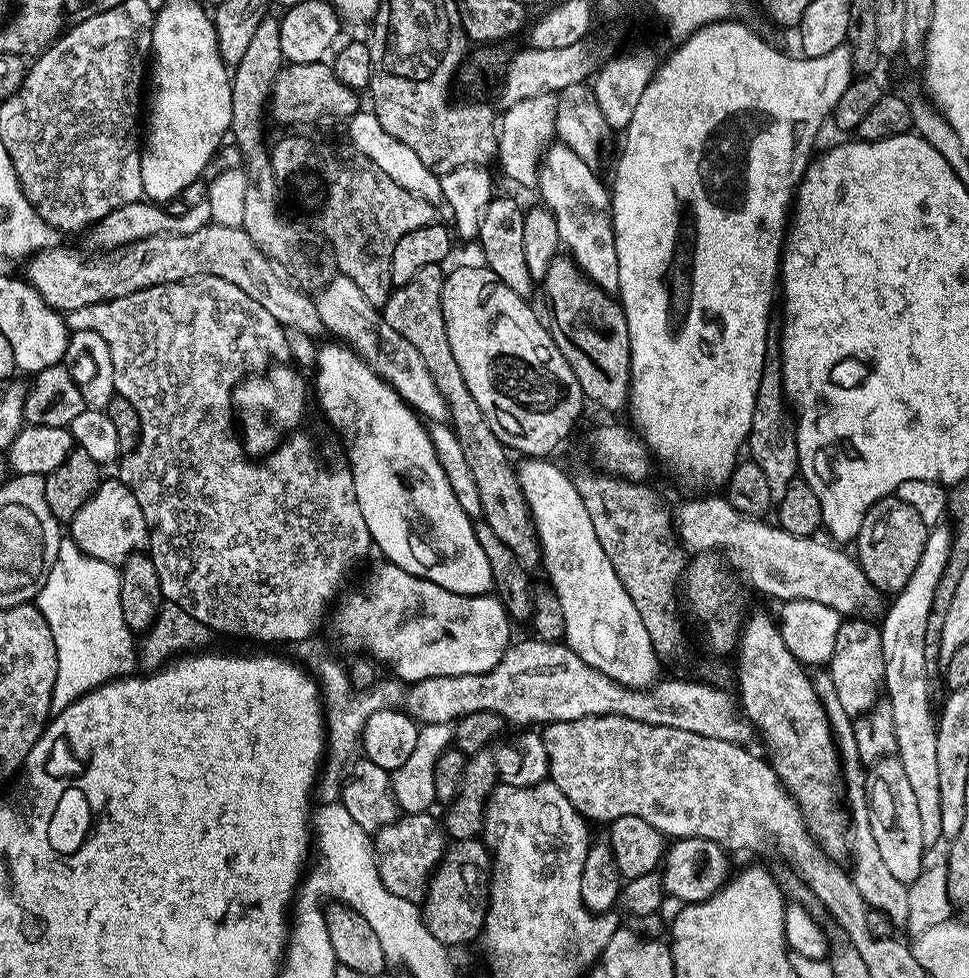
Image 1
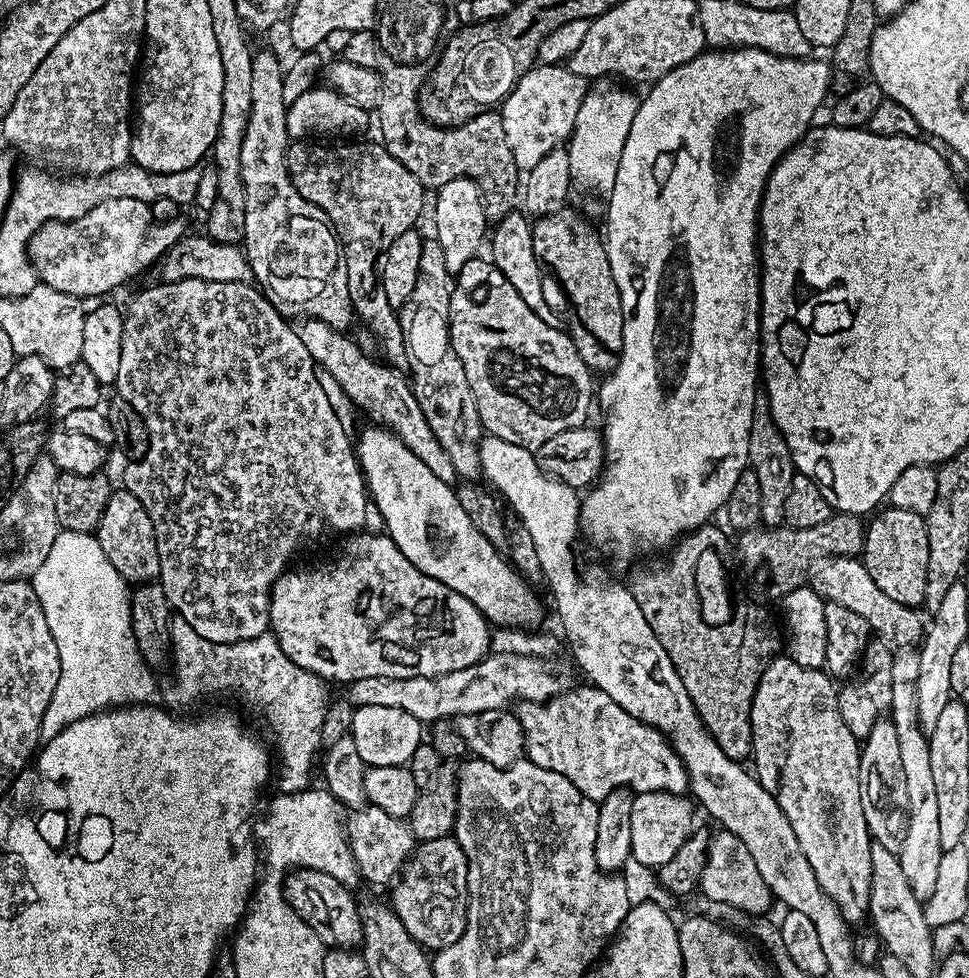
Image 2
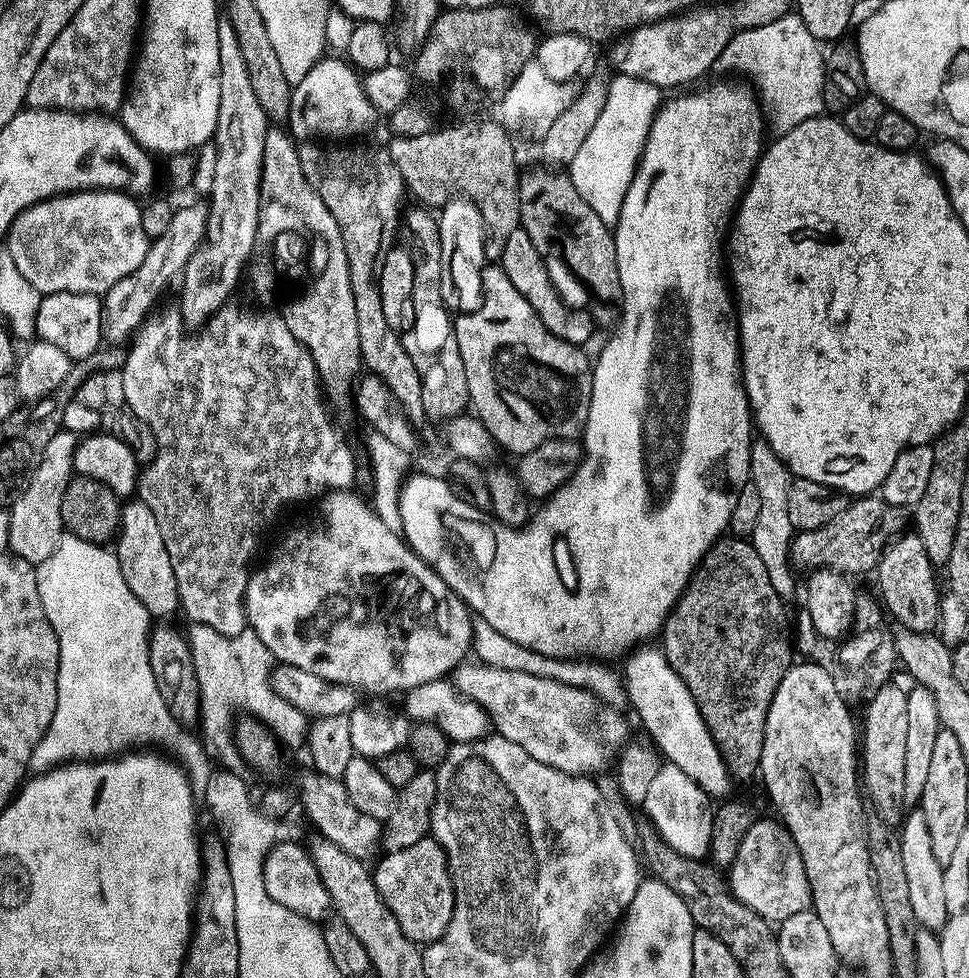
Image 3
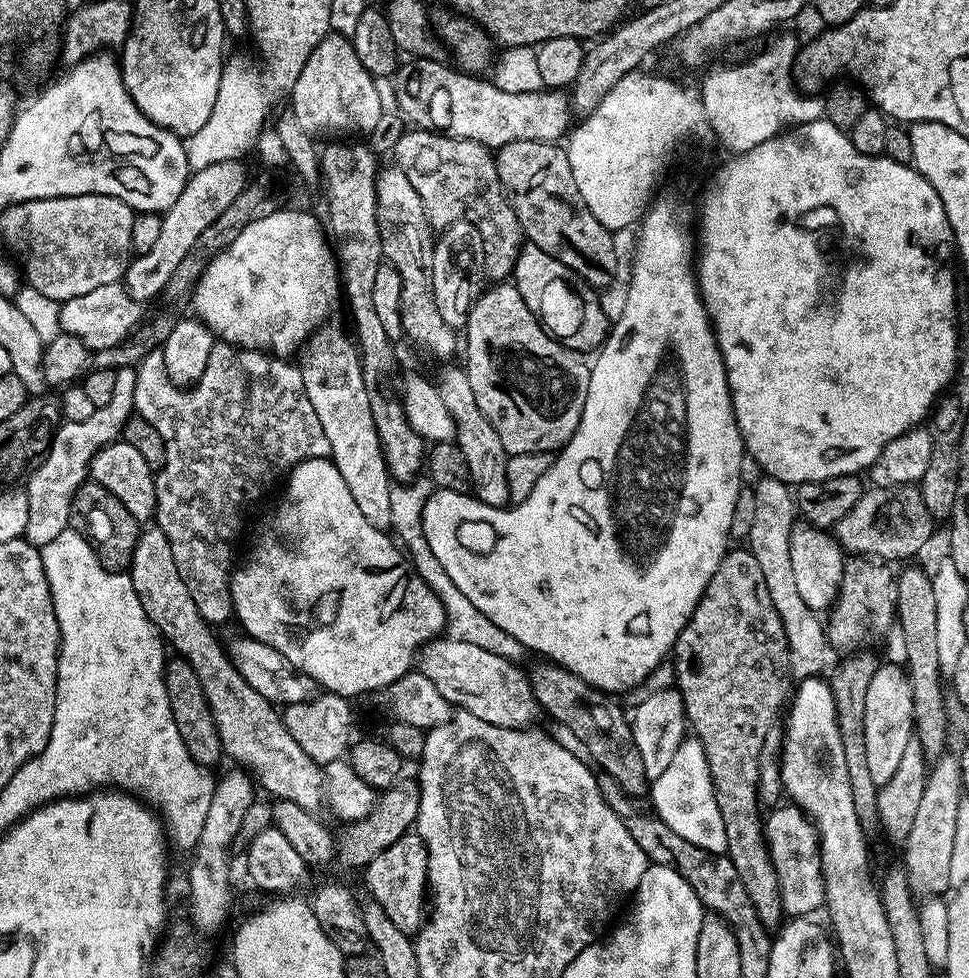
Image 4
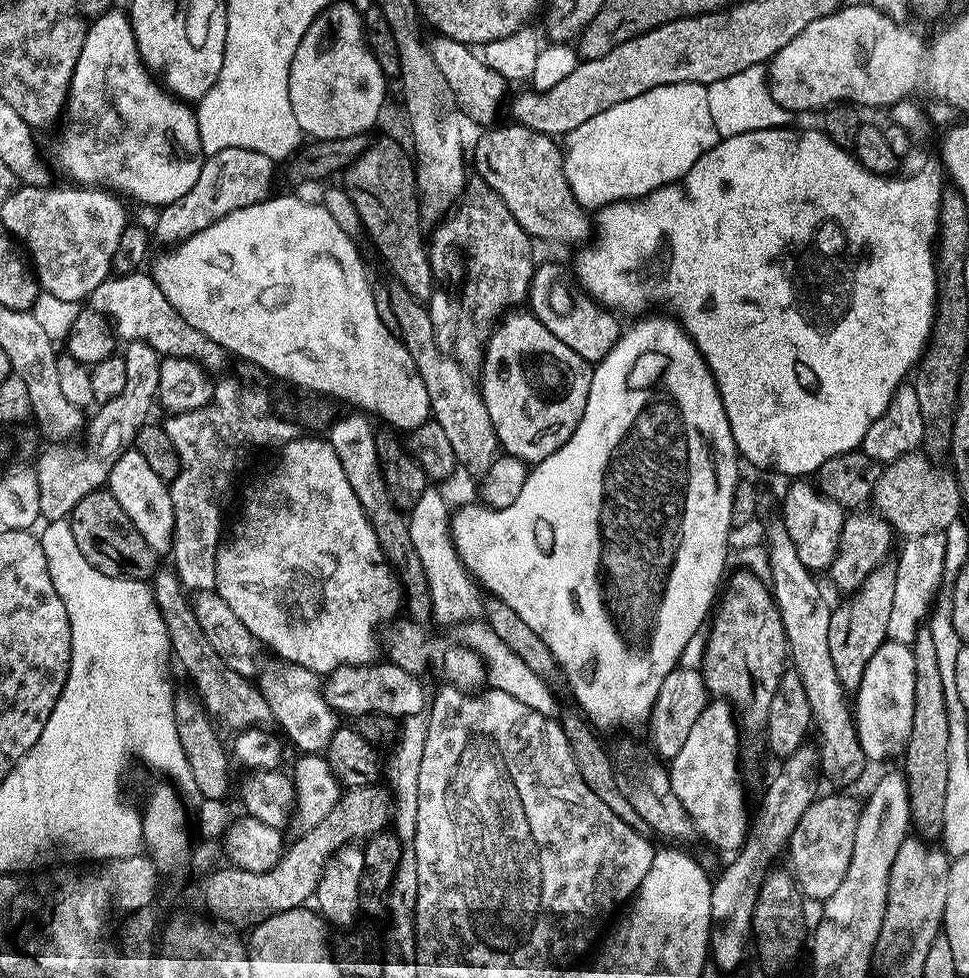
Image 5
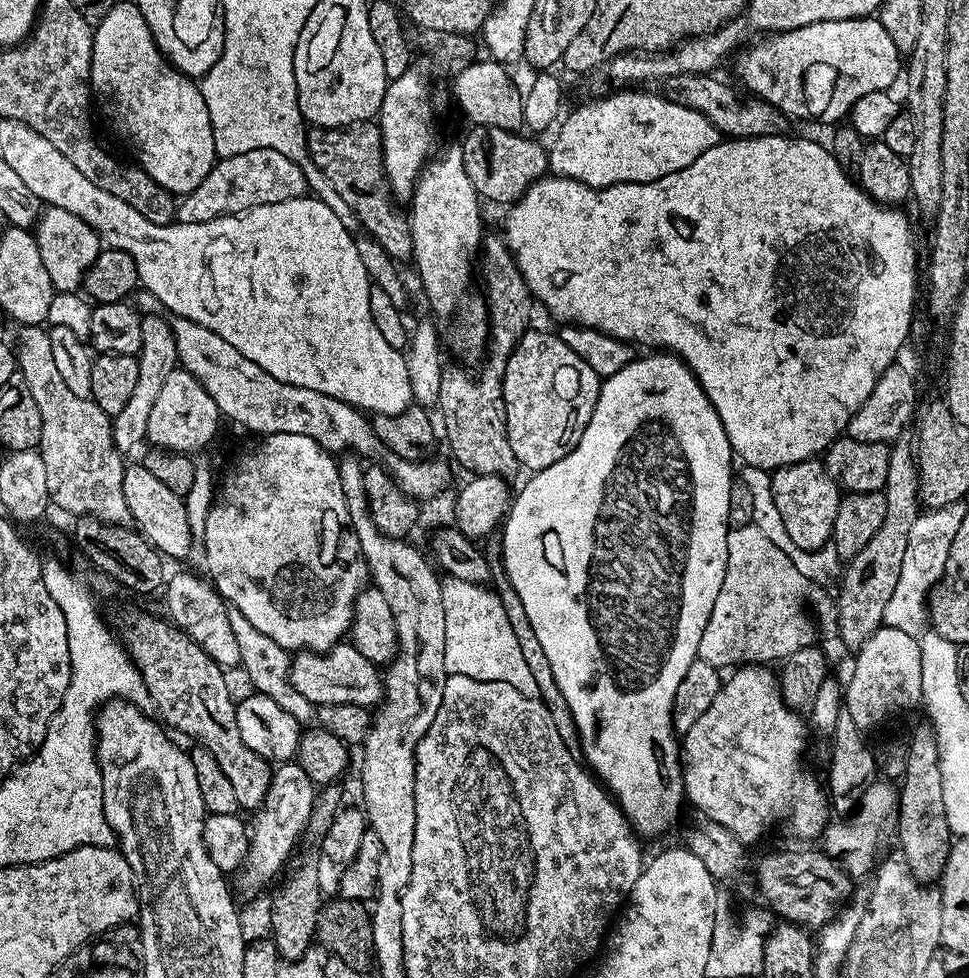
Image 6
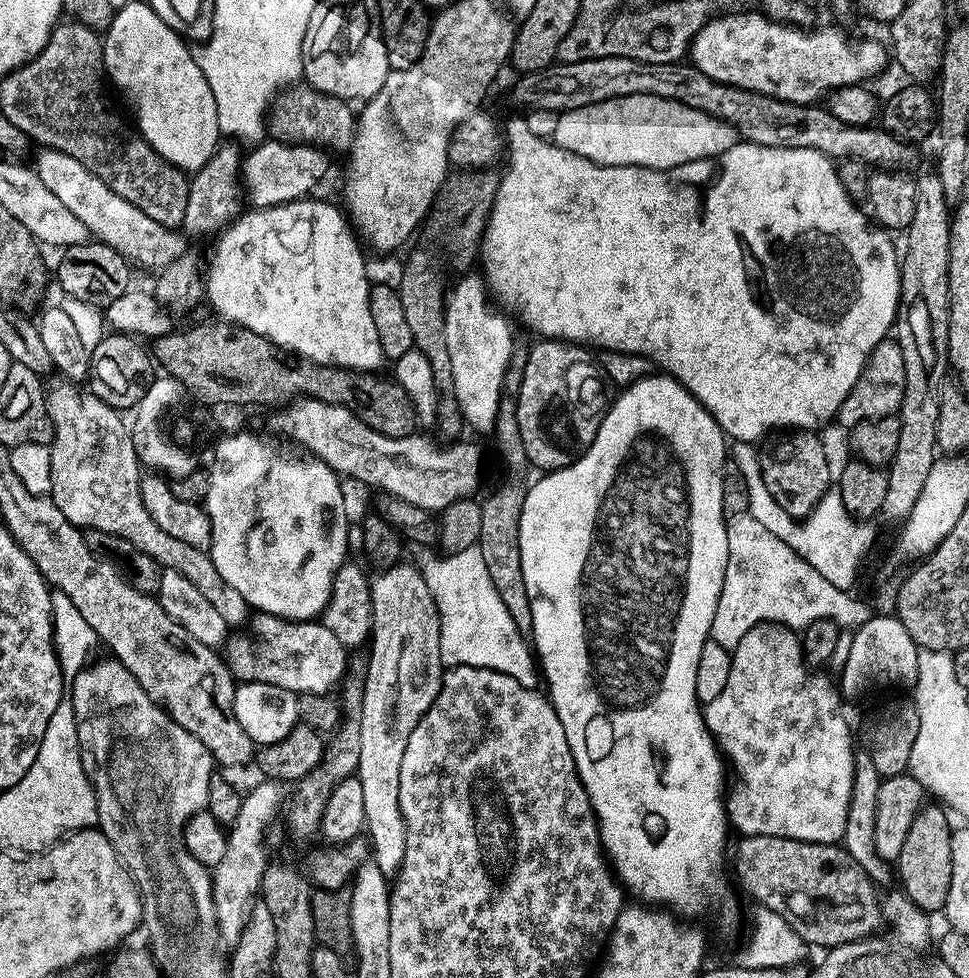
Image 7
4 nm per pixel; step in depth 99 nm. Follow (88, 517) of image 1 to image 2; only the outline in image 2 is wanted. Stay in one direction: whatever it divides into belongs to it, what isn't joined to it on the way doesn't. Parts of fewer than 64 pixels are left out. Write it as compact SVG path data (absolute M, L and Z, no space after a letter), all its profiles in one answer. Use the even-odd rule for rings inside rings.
M127 490L113 491L94 535L102 550L106 550L110 566L114 566L114 570L118 570L118 574L122 574L122 578L127 580L129 585L147 584L159 577L160 559L154 526L150 522L150 514L146 514L146 506L142 506L142 502L134 498L134 494Z

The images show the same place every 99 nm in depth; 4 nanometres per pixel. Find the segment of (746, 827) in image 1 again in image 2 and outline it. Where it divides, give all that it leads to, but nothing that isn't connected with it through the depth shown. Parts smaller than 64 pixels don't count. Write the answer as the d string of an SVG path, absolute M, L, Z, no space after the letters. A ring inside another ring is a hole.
M583 686L572 688L543 702L524 702L519 705L518 717L524 731L524 746L527 759L533 760L546 770L554 770L566 778L586 798L597 802L605 800L610 793L628 789L633 793L674 792L684 794L689 791L688 772L680 761L680 756L669 744L667 735L657 728L644 724L638 718L626 714L610 694L600 688Z

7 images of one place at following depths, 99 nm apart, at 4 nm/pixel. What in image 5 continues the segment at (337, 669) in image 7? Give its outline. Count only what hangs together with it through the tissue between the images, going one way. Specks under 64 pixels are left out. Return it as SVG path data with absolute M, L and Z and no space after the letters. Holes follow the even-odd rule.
M386 660L369 665L348 665L334 670L327 673L322 687L326 702L338 714L344 715L345 712L351 718L359 718L369 716L370 713L380 713L400 720L405 716L421 715L427 707L428 697L417 680L413 673Z

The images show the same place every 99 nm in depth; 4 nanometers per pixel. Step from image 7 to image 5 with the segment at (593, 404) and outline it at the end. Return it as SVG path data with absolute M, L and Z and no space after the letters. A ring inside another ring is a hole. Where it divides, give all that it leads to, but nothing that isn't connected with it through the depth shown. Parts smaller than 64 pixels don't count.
M516 310L505 315L493 328L484 348L484 363L479 369L479 376L478 389L493 422L499 447L507 455L531 466L550 458L550 454L554 454L554 450L561 448L570 434L574 434L586 410L586 398L590 398L592 368L587 360L578 358L570 346L558 342L558 338L554 338L554 334L550 334L550 330L546 330L531 311Z

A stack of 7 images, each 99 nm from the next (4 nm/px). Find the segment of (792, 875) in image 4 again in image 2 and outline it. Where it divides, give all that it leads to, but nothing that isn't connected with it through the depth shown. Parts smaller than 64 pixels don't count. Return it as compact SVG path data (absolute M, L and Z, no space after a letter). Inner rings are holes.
M717 831L711 837L705 869L702 870L698 883L699 891L704 891L708 900L716 904L725 904L728 908L737 908L740 912L749 912L752 918L760 918L771 904L774 904L772 891L762 882L762 874L758 874L758 866L754 866L754 858L750 850L733 832Z

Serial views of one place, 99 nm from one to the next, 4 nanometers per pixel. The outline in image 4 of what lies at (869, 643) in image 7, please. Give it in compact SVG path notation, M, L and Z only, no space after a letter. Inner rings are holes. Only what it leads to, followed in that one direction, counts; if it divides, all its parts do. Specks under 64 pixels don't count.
M881 663L866 689L866 759L877 786L885 784L902 759L906 742L914 738L912 695L907 671L899 664Z

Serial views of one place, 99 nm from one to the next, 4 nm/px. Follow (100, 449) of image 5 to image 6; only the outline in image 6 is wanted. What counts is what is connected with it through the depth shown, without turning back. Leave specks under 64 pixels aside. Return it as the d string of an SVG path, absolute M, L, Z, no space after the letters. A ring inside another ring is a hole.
M148 314L140 321L142 330L142 346L138 353L138 383L134 386L134 394L130 396L130 402L122 406L120 413L112 421L112 433L116 449L121 454L129 454L141 443L148 439L148 427L150 426L150 413L154 402L158 399L158 393L166 382L167 376L178 366L178 350L176 339L171 327L159 320L159 315Z

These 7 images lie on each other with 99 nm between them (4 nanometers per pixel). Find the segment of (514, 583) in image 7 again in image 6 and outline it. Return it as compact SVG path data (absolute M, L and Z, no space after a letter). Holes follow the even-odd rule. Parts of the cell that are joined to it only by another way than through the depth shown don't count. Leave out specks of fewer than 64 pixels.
M490 234L484 238L480 258L484 270L483 295L486 297L490 329L490 339L486 345L488 361L476 377L472 377L466 369L449 363L442 374L438 411L444 415L443 435L444 432L448 435L448 444L462 467L469 468L469 473L477 476L512 478L515 472L521 471L521 466L518 458L514 458L514 449L510 447L510 438L506 434L506 406L502 386L506 362L517 342L529 331L534 297L518 270L515 256L501 235ZM499 543L492 544L486 548L488 565L492 571L491 583L494 591L500 597L502 606L506 610L506 618L510 618L510 626L514 629L514 638L518 638L518 647L522 650L526 666L530 674L534 674L534 682L538 682L538 698L550 710L550 718L554 718L554 726L558 726L558 734L566 742L566 750L574 757L581 755L580 736L576 732L574 714L570 714L570 706L566 704L566 697L554 678L554 670L550 661L546 659L546 650L542 650L542 642L538 642L538 634L534 634L534 626L530 626L530 614L526 614L526 606L522 606L522 598L518 598L518 590L510 582L510 578L504 572L504 561L502 559L502 548Z

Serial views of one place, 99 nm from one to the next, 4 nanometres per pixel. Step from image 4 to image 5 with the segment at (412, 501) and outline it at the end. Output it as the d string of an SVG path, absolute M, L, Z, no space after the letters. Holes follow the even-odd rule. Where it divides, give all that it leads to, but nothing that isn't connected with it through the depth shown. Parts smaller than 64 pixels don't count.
M430 486L419 496L418 502L409 511L407 521L410 540L422 564L423 573L426 574L433 621L444 626L458 626L471 621L468 620L470 618L481 617L484 611L479 585L457 556L452 540L450 507L444 502L437 487Z

